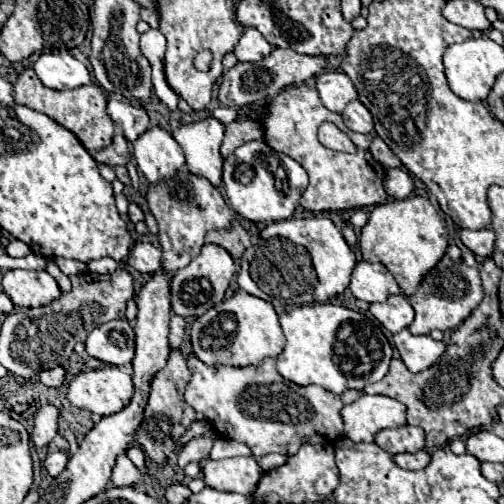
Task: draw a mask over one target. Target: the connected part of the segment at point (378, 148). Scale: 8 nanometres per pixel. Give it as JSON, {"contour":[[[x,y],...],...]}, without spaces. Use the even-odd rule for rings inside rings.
{"contour":[[[374,137],[372,145],[370,145],[370,153],[384,167],[402,167],[400,159],[396,159],[396,155],[390,151],[390,147],[380,137]]]}

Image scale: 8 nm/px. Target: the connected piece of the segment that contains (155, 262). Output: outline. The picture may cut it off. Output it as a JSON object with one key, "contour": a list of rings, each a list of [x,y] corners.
{"contour":[[[150,241],[136,243],[128,255],[128,265],[142,275],[156,273],[158,269],[162,269],[162,249],[152,245]]]}

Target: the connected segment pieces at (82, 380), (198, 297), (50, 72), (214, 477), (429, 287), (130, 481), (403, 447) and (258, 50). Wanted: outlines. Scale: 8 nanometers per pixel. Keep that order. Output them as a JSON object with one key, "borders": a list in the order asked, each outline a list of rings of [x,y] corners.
{"borders":[[[[104,367],[74,377],[68,387],[68,399],[74,407],[100,417],[122,411],[134,395],[132,377],[120,367]]],[[[204,245],[202,253],[188,267],[176,271],[176,275],[172,277],[172,311],[184,319],[196,319],[204,315],[210,307],[224,299],[224,291],[228,289],[234,271],[234,259],[228,255],[228,251],[216,245]]],[[[42,53],[34,63],[34,71],[46,87],[60,91],[76,89],[92,81],[86,65],[70,53]]],[[[230,457],[212,461],[204,465],[204,481],[208,487],[218,491],[236,491],[242,495],[252,495],[262,477],[262,467],[254,457]]],[[[450,245],[444,253],[444,257],[438,261],[438,265],[424,275],[420,281],[420,287],[414,295],[408,295],[408,303],[416,311],[414,323],[408,327],[412,335],[428,335],[434,329],[448,331],[456,329],[468,315],[476,309],[476,305],[482,299],[482,283],[478,275],[478,263],[472,255],[472,251],[464,253],[458,249],[458,245]]],[[[120,455],[112,469],[112,483],[114,485],[138,485],[140,479],[142,479],[140,469],[134,467],[134,463],[126,455]]],[[[404,425],[404,427],[396,427],[396,429],[378,431],[374,443],[378,447],[382,447],[384,451],[388,451],[390,455],[416,453],[416,451],[424,449],[424,437],[426,437],[424,429]]],[[[252,27],[244,29],[238,45],[234,47],[234,55],[238,57],[238,61],[252,61],[252,63],[268,57],[270,51],[272,51],[270,43]]]]}

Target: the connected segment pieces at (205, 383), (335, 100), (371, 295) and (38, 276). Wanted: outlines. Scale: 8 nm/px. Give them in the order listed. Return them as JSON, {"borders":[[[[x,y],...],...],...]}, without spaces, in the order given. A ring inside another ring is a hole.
{"borders":[[[[194,353],[186,359],[188,369],[192,371],[192,379],[184,391],[184,399],[190,407],[194,407],[198,421],[208,421],[222,437],[240,441],[248,445],[256,459],[268,453],[282,453],[282,455],[294,455],[304,443],[312,441],[312,445],[326,445],[336,441],[342,435],[342,417],[340,409],[344,407],[340,395],[320,387],[320,385],[296,385],[292,381],[286,381],[278,369],[274,359],[264,359],[260,365],[248,365],[248,367],[232,367],[232,365],[206,365],[202,363]]],[[[328,71],[324,75],[318,77],[316,81],[318,93],[322,103],[336,113],[342,113],[344,107],[352,101],[358,99],[358,91],[352,83],[352,79],[348,79],[348,75],[338,73],[338,71]]],[[[360,261],[350,277],[350,291],[366,303],[382,303],[390,295],[398,295],[400,287],[382,263]]],[[[12,269],[4,273],[4,291],[14,305],[42,307],[52,303],[62,291],[46,271]]]]}

